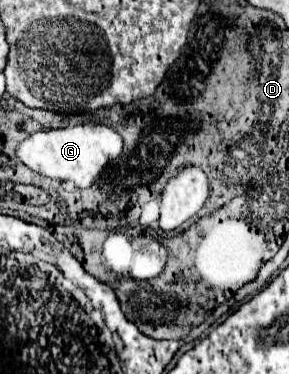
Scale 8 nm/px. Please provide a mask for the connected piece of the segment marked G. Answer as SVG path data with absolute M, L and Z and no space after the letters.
M77 124L73 128L57 128L57 130L39 130L31 134L17 146L19 160L31 170L55 178L55 180L71 180L79 188L91 186L105 166L115 160L123 150L121 134L105 124Z

